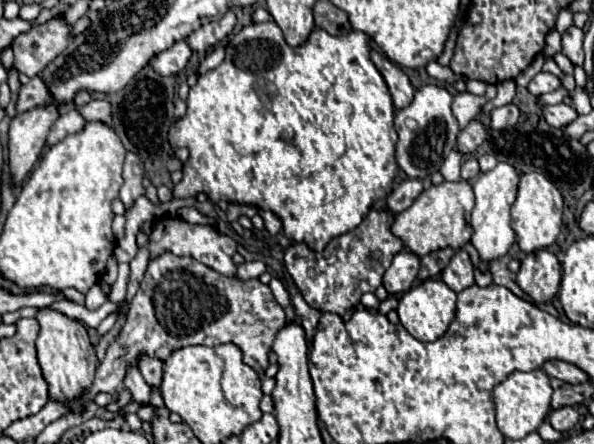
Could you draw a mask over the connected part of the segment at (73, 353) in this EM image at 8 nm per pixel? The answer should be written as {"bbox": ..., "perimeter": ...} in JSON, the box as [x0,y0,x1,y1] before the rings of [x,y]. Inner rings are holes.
{"bbox":[36,308,98,402],"perimeter":[[[42,308],[36,320],[40,322],[36,350],[42,376],[48,384],[48,398],[56,402],[78,402],[78,398],[82,398],[82,394],[90,388],[90,382],[94,382],[94,370],[98,366],[98,358],[84,324],[48,308]]]}

